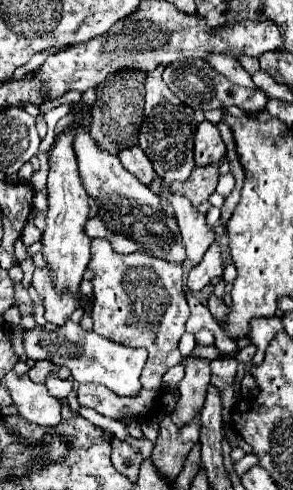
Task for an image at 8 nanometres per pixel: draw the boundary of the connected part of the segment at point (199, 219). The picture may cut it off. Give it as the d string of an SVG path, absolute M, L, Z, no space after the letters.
M155 179L149 185L149 189L157 195L165 193L169 205L175 209L175 219L179 223L183 243L187 247L187 259L191 261L191 265L197 265L201 261L201 255L205 255L205 247L209 247L209 243L213 243L215 239L215 233L207 225L205 215L199 213L183 195L171 193L169 187L161 179Z

